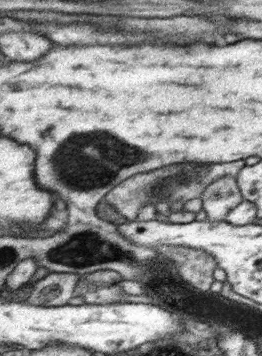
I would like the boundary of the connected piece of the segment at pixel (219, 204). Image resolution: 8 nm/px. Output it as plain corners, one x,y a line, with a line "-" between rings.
229,175
212,181
204,188
200,199
209,221
224,221
226,215
244,200
236,178

